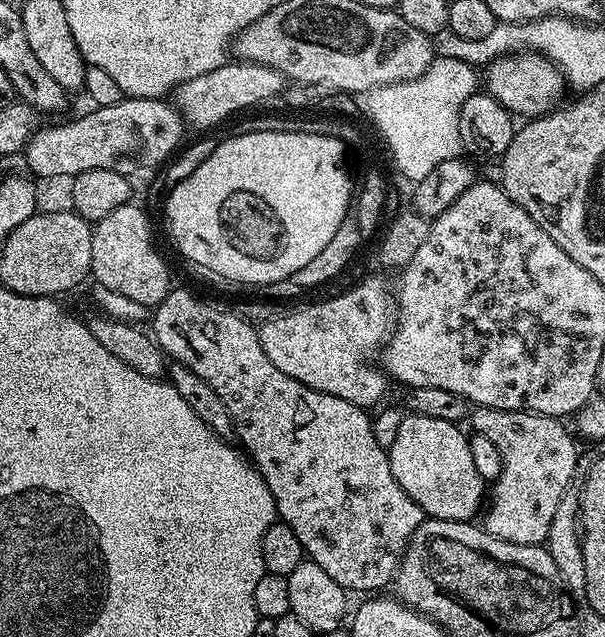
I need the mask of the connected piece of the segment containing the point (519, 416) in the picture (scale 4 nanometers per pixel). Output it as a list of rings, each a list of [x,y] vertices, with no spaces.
[[[477,405],[470,410],[470,421],[474,432],[485,435],[485,439],[490,439],[493,447],[501,451],[503,464],[501,475],[489,489],[489,504],[482,514],[482,528],[497,539],[505,539],[505,543],[543,545],[553,515],[557,515],[557,503],[561,503],[561,495],[572,488],[575,473],[577,477],[581,449],[575,446],[576,438],[573,433],[571,438],[560,418],[518,409]]]

